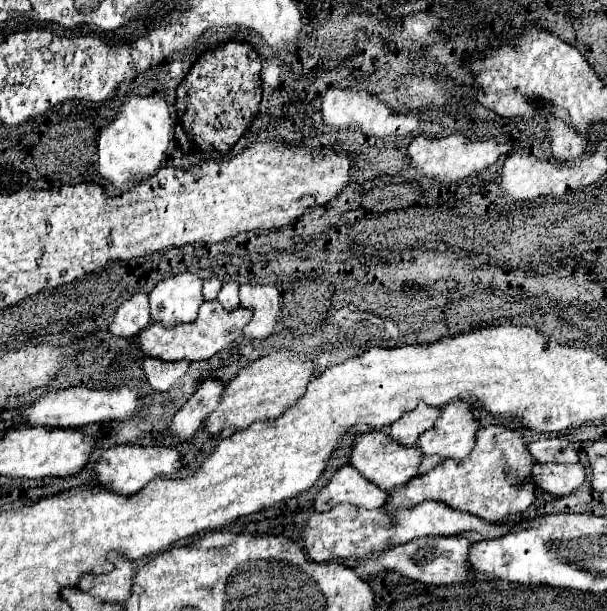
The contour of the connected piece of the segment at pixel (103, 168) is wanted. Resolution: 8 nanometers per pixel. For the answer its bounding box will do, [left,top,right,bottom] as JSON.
[98,95,172,187]

